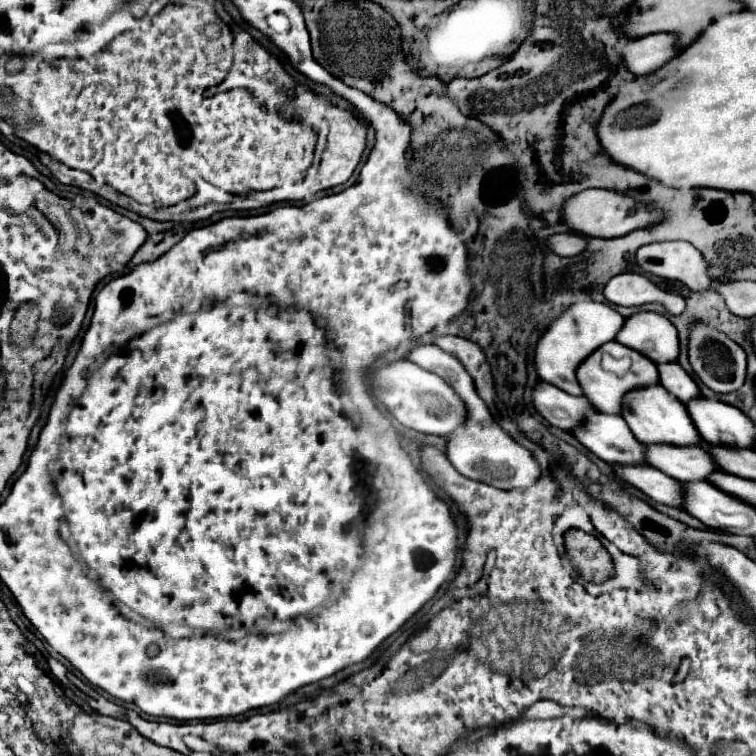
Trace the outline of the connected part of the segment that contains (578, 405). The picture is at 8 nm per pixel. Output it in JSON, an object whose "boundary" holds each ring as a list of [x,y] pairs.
{"boundary":[[[538,381],[534,385],[532,405],[550,425],[564,431],[576,429],[588,417],[588,413],[596,411],[586,397],[568,395],[544,381]]]}

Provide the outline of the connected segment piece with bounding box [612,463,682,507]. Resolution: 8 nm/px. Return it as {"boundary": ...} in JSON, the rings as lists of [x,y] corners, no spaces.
{"boundary":[[[612,465],[612,471],[624,483],[640,489],[644,495],[658,503],[672,507],[682,507],[682,489],[680,481],[652,469],[650,465]]]}

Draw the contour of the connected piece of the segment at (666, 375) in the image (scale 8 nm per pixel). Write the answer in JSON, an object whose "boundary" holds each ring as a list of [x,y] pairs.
{"boundary":[[[668,361],[664,365],[658,365],[658,369],[660,369],[660,385],[676,399],[690,401],[700,397],[696,381],[680,367],[678,361]]]}

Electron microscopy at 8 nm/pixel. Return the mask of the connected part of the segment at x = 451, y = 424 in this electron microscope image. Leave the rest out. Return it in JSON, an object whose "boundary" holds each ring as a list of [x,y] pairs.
{"boundary":[[[400,359],[382,365],[372,377],[372,391],[378,401],[386,405],[386,409],[404,425],[420,433],[446,437],[466,421],[466,409],[454,389],[438,375],[424,371],[422,367]]]}

